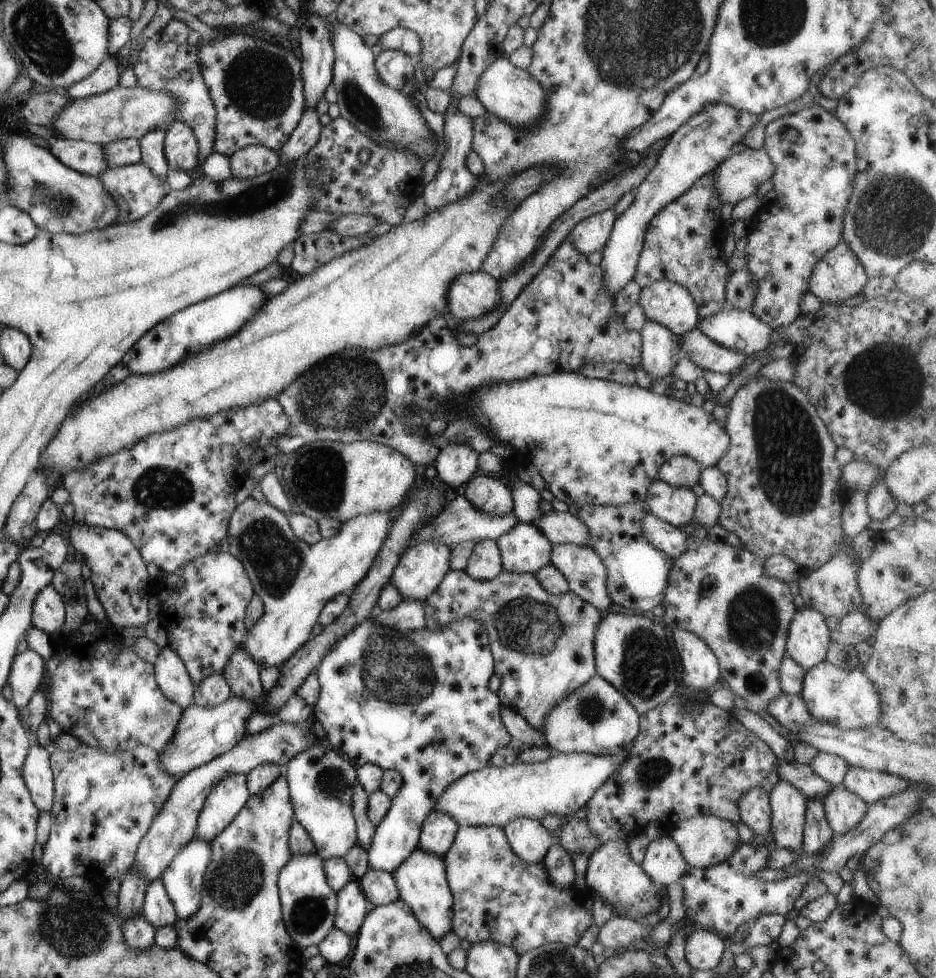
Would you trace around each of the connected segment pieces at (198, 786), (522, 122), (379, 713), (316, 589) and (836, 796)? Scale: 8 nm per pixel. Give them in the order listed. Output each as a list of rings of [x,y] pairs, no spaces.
[[[274,721],[267,730],[259,732],[259,734],[244,735],[235,746],[223,754],[203,763],[199,768],[193,768],[186,772],[181,778],[176,779],[161,810],[153,817],[147,832],[137,844],[135,858],[128,872],[145,876],[147,883],[155,878],[160,878],[173,856],[194,837],[198,814],[203,802],[207,798],[207,794],[211,792],[211,788],[216,786],[219,780],[223,780],[225,776],[231,776],[231,774],[247,774],[255,766],[265,764],[265,762],[277,764],[283,768],[295,754],[313,746],[313,743],[317,741],[319,740],[310,731],[310,724],[306,721],[299,722],[299,724]]]
[[[505,54],[495,57],[495,60],[483,70],[475,86],[477,86],[475,100],[479,101],[488,113],[497,116],[499,120],[505,120],[509,126],[515,126],[515,128],[533,126],[543,112],[545,94],[541,86],[527,70],[513,66]]]
[[[375,605],[371,609],[371,614],[357,624],[351,632],[347,632],[341,640],[337,640],[331,650],[319,660],[317,668],[314,672],[317,674],[319,682],[319,692],[316,703],[313,707],[313,716],[321,724],[325,738],[324,741],[331,749],[338,751],[347,757],[355,766],[363,766],[363,764],[375,764],[381,770],[396,770],[402,778],[401,788],[391,797],[391,802],[385,816],[379,821],[375,827],[375,832],[371,836],[369,848],[367,848],[367,869],[381,870],[392,873],[404,858],[411,854],[412,850],[417,848],[419,842],[419,834],[421,834],[421,824],[425,820],[425,816],[433,810],[435,800],[439,798],[439,794],[457,778],[465,776],[468,772],[481,770],[488,765],[490,756],[498,748],[503,748],[512,743],[512,738],[507,732],[503,721],[500,717],[500,702],[495,696],[495,692],[491,693],[487,688],[487,680],[491,678],[493,672],[493,660],[489,650],[489,641],[485,628],[481,626],[479,620],[473,618],[461,618],[461,620],[453,620],[447,626],[440,627],[439,630],[429,630],[429,628],[421,628],[421,630],[397,630],[397,628],[389,628],[377,622],[377,616],[380,608]]]
[[[249,496],[235,505],[228,520],[226,540],[228,553],[241,562],[251,581],[253,592],[261,598],[263,604],[263,614],[247,630],[242,642],[243,650],[258,667],[279,668],[309,638],[309,632],[317,622],[319,612],[325,603],[340,592],[354,587],[365,576],[389,534],[389,524],[391,524],[389,512],[360,514],[341,523],[341,528],[337,530],[335,536],[321,537],[319,542],[308,545],[294,537],[287,515],[273,508],[267,501],[257,501]]]
[[[841,785],[830,789],[822,799],[824,815],[833,834],[851,830],[866,815],[868,804]]]

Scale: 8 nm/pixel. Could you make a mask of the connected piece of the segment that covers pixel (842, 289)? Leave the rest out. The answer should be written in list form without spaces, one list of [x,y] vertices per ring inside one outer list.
[[[839,241],[813,266],[807,288],[823,305],[830,305],[861,294],[867,279],[849,246]]]

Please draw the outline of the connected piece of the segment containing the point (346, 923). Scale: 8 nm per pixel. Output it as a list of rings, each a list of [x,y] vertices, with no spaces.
[[[357,879],[348,880],[336,891],[334,926],[347,936],[355,934],[369,907]]]

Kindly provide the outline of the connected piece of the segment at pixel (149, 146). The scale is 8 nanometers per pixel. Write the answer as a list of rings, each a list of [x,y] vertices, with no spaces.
[[[155,128],[145,132],[138,139],[140,144],[140,162],[143,162],[153,176],[159,180],[165,180],[170,169],[164,155],[164,132],[165,128]]]

